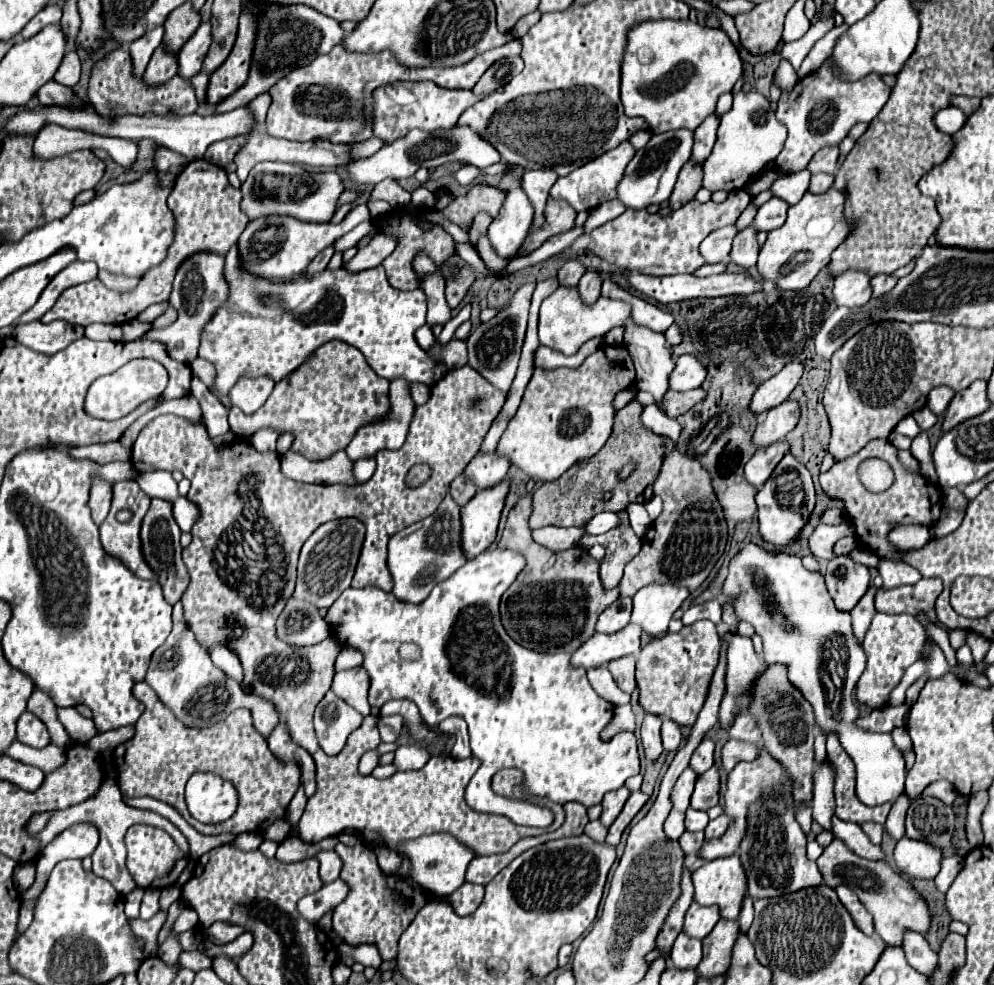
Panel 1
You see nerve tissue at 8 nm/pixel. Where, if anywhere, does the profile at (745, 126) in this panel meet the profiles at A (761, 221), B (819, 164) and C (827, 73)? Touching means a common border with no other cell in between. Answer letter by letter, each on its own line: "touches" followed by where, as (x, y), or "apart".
A: apart
B: apart
C: touches (786, 134)

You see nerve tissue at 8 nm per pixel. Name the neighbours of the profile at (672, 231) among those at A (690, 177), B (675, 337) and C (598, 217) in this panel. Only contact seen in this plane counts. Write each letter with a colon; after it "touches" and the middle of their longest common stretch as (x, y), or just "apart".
A: touches (683, 205)
B: apart
C: touches (608, 220)

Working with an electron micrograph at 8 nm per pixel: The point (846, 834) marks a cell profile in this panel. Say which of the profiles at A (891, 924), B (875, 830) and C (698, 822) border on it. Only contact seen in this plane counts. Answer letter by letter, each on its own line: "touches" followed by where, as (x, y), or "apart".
A: touches (855, 853)
B: touches (868, 837)
C: apart

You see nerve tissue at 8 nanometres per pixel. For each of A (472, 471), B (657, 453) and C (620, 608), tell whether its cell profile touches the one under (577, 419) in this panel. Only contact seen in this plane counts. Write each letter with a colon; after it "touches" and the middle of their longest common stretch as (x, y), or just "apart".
A: touches (505, 456)
B: touches (585, 458)
C: apart

